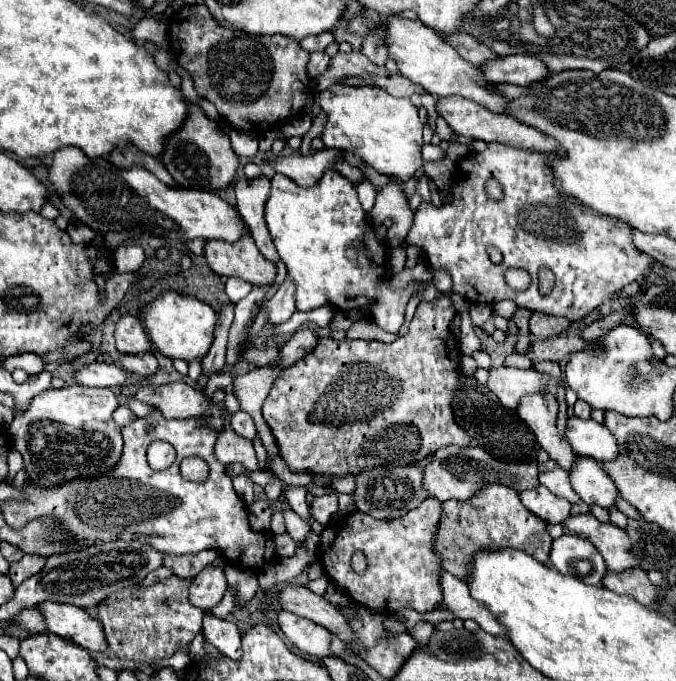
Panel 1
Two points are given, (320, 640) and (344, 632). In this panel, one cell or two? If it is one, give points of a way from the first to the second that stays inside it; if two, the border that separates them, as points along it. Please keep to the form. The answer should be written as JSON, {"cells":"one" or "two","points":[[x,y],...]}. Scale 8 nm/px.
{"cells":"two","points":[[278,608],[293,612],[302,618],[307,618],[313,623],[323,626],[331,633]]}

